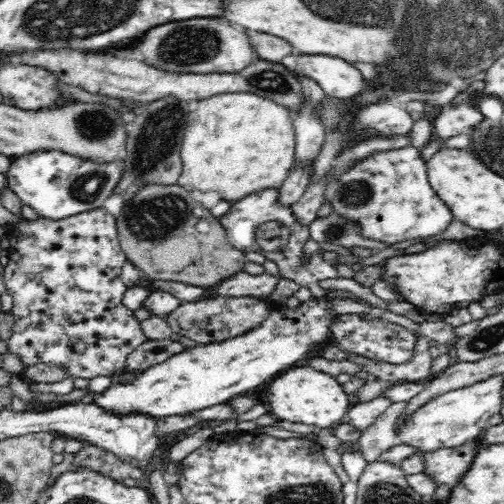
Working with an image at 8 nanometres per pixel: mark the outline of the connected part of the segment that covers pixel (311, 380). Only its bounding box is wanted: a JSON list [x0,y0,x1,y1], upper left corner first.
[266,365,349,429]

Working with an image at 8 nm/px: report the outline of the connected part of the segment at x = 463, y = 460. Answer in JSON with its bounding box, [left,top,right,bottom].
[423,441,479,487]

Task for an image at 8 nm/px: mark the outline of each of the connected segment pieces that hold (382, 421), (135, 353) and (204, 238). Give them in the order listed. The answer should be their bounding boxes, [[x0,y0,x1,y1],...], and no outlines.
[[354,400,409,464],[124,338,184,372],[115,184,245,288]]

